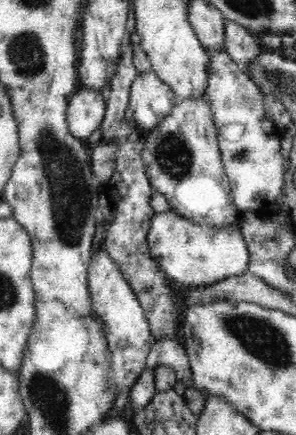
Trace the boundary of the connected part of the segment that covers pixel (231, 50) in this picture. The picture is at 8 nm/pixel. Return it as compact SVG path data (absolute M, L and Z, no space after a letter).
M229 20L225 24L224 50L247 76L251 62L265 52L247 28Z

